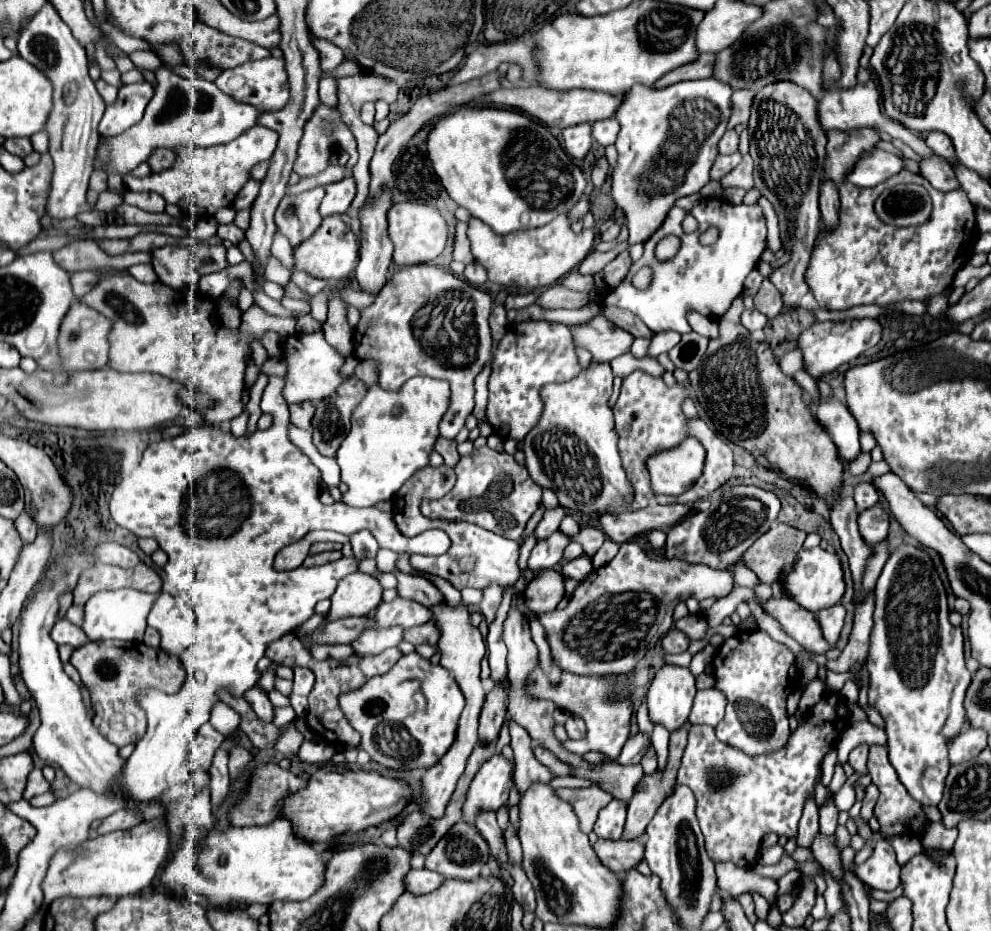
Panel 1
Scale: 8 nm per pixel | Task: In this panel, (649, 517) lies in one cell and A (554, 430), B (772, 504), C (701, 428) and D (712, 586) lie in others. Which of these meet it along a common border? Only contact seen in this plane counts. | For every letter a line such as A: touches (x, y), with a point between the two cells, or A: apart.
A: touches (618, 509)
B: touches (680, 520)
C: touches (678, 503)
D: touches (628, 540)

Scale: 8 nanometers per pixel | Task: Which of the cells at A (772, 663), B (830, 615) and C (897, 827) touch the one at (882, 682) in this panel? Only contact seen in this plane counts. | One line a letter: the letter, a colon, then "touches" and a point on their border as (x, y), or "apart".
A: apart
B: apart
C: touches (899, 778)

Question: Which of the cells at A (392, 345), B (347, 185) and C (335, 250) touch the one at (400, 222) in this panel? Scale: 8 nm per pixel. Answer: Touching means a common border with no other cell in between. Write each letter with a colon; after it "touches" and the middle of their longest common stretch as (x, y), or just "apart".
A: touches (411, 264)
B: apart
C: apart

